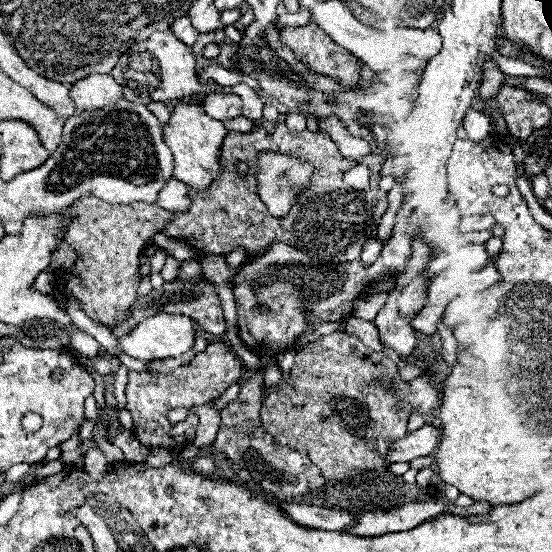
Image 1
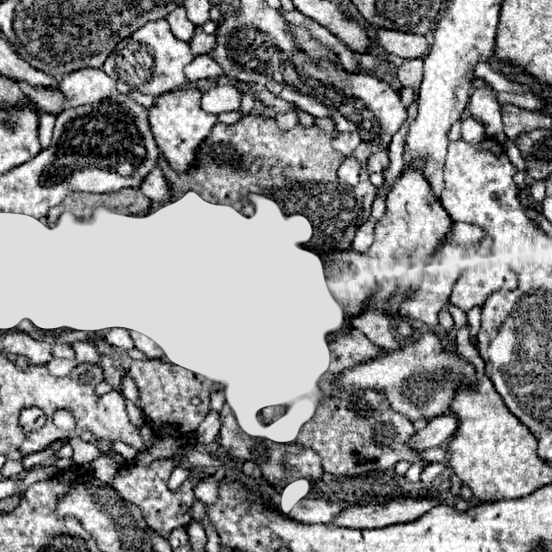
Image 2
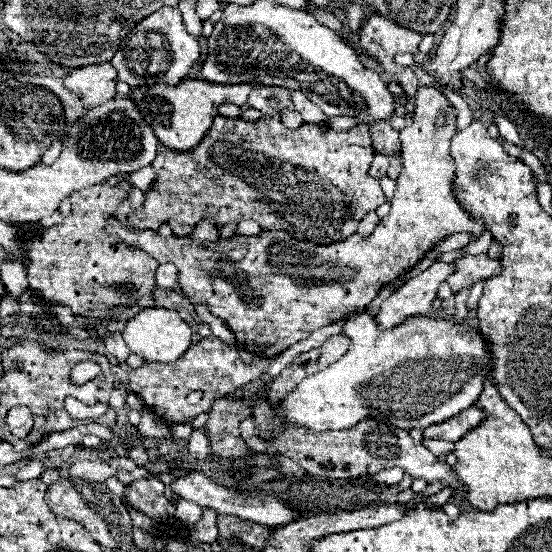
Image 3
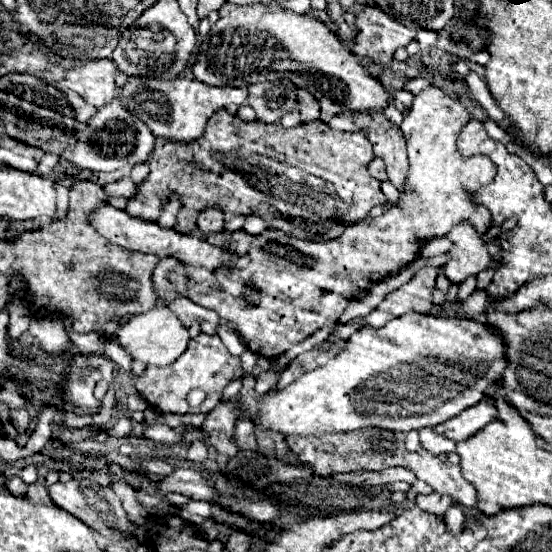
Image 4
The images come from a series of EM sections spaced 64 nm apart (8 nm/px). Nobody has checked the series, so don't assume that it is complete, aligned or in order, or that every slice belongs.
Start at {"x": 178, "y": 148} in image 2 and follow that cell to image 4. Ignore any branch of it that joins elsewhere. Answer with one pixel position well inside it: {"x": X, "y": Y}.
{"x": 179, "y": 109}

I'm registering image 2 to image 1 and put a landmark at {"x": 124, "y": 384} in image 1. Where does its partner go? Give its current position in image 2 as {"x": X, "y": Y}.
{"x": 129, "y": 377}

